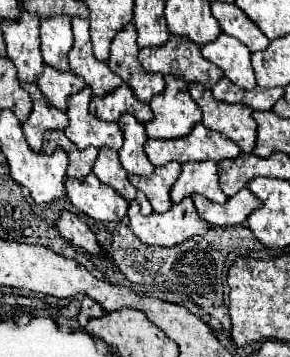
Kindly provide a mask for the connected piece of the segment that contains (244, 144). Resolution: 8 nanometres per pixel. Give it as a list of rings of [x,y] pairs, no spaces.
[[[191,84],[189,92],[203,112],[203,126],[225,134],[245,154],[253,152],[257,142],[257,124],[251,116],[253,110],[249,106],[219,102],[211,96],[211,90],[205,90],[199,84]]]

